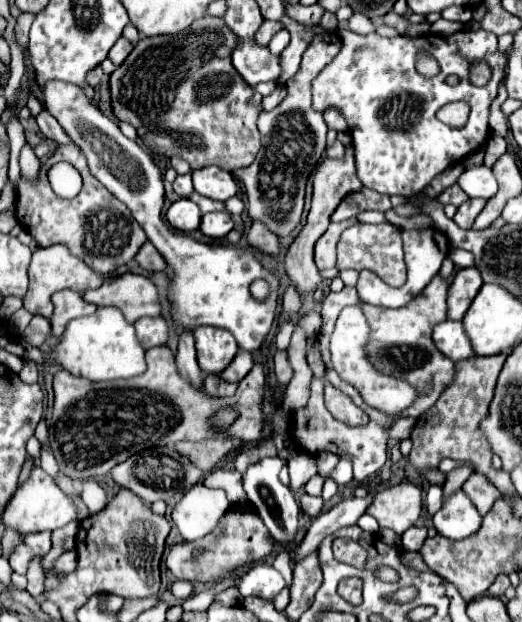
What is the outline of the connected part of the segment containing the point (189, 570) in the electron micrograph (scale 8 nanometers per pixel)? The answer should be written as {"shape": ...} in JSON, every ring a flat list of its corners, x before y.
{"shape":[[246,503,238,505,234,513,228,513,222,517,218,529,214,529,210,535,194,541,194,543,178,543,170,549,166,557,168,569,174,573,176,579,186,579,186,581,212,581,212,579,222,579,230,575,234,569,246,565,246,563,256,563,262,557,266,557,274,547,274,541,260,521,258,513]]}

